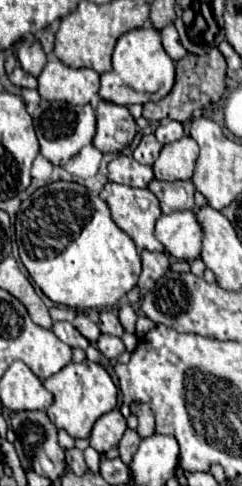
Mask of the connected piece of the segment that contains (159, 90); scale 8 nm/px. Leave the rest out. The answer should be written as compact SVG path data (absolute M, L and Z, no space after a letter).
M142 26L138 30L126 32L120 36L114 54L112 54L112 70L100 76L100 90L98 96L112 104L130 106L130 104L144 104L148 100L164 98L174 84L174 62L164 52L160 42L160 32L152 26Z

